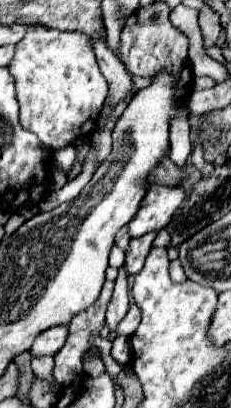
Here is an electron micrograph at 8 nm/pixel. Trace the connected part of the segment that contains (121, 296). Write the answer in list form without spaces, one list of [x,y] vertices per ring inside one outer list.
[[[122,265],[118,269],[118,279],[116,279],[114,295],[112,295],[112,301],[110,301],[108,311],[106,311],[106,325],[110,329],[110,335],[108,335],[110,341],[114,341],[114,337],[116,337],[114,329],[124,319],[124,315],[128,311],[128,303],[130,303],[130,297],[128,297],[128,275],[126,275],[126,267]]]

